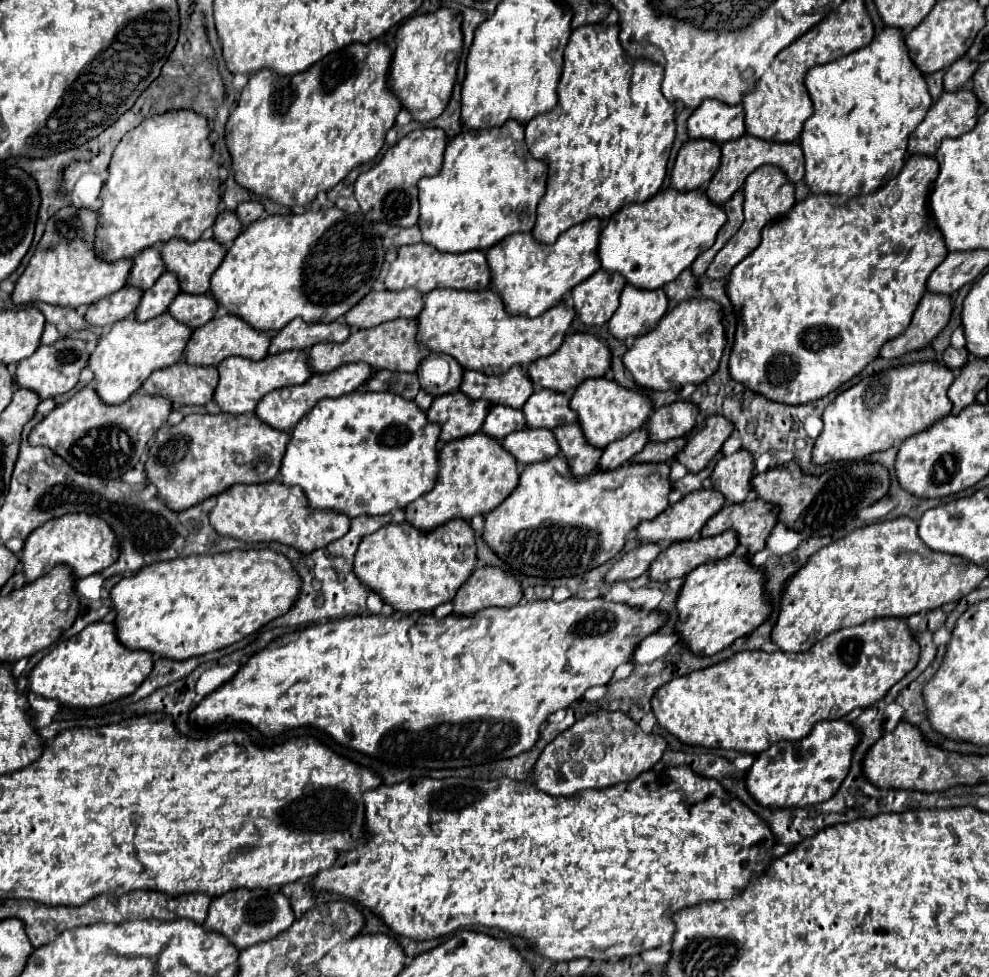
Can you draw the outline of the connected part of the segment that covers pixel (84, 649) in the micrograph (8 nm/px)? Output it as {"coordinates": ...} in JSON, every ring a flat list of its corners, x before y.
{"coordinates":[[94,622,70,640,60,642,38,662,30,672,30,690,44,698,56,698,64,706,92,708,132,694,150,676,152,668,154,656,150,652,122,646,112,622]]}

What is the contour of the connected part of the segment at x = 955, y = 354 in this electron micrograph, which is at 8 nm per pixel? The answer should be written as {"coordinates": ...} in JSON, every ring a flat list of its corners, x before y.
{"coordinates":[[948,346,946,352,942,354,942,362,944,362,948,368,958,370,960,366,964,366,964,362,968,362,968,350,966,350,966,348,956,350,956,348]]}

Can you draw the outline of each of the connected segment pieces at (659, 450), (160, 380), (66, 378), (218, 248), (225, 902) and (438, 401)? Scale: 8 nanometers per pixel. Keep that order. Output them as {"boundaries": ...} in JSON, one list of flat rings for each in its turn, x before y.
{"boundaries":[[[680,436,668,442,648,442,648,446,644,446,644,450,640,454,636,454,634,462,666,462,666,460,674,460,676,454,686,446,688,438]],[[178,362,170,368,154,372,142,390,148,394,160,394,180,404,208,404,214,398,218,386,216,366,194,366,188,362]],[[60,338,50,346,40,346,30,358,24,358,18,364,14,378,20,388,34,390,34,392,38,392,40,398,52,398,52,396,72,390,78,384,80,372,88,366,88,358,90,358,90,352,86,350,84,340]],[[172,238,162,248,162,258,168,272,178,274,182,290,190,294,208,292,210,278,214,270,222,264,224,256,224,244,216,242,214,238,196,242]],[[238,888,238,890,230,890,222,896,216,896,212,900,204,928,224,934,234,946,244,950,244,948,250,948,258,942,264,942,264,940,278,936,280,932,290,928,294,920,296,920,296,916,294,916,292,904,278,888,276,890]],[[450,392,444,396,436,396,430,410,426,412,430,422,438,422,442,426,442,442,458,440,470,434,476,434,490,410,490,402,464,398,464,394]]]}

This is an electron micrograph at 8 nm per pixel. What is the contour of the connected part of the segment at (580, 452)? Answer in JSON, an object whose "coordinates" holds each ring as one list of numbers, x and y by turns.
{"coordinates":[[578,422,568,424,568,426,558,426,554,434,560,444,560,450,568,458,568,464,574,476,586,476,598,468,602,450,588,444]]}

